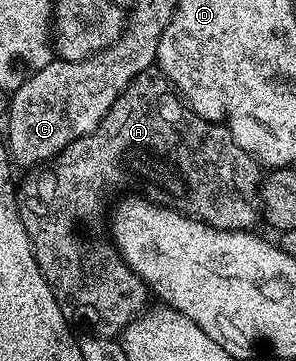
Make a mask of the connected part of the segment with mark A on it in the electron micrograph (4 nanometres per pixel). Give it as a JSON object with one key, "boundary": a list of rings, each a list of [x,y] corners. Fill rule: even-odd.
{"boundary":[[[152,67],[147,69],[145,72],[140,72],[140,74],[131,81],[128,86],[123,89],[123,91],[119,94],[119,98],[115,98],[115,102],[111,106],[111,110],[107,110],[107,114],[103,117],[103,119],[99,122],[99,126],[95,129],[94,132],[91,134],[87,134],[83,138],[79,138],[75,142],[71,142],[65,147],[64,150],[58,156],[53,157],[52,160],[34,167],[32,170],[26,171],[24,173],[25,181],[20,181],[19,187],[16,189],[17,194],[17,213],[21,216],[21,221],[23,222],[23,226],[27,230],[27,234],[31,238],[31,242],[33,243],[33,253],[35,254],[35,258],[37,259],[37,265],[39,266],[39,270],[43,274],[43,278],[45,281],[51,285],[53,288],[53,293],[55,294],[55,298],[59,302],[59,306],[63,310],[63,314],[65,315],[65,319],[72,322],[74,325],[77,324],[89,324],[88,331],[90,333],[96,334],[98,336],[107,336],[110,338],[116,337],[118,334],[124,332],[125,328],[136,316],[141,315],[142,312],[146,311],[147,305],[150,303],[148,300],[151,300],[151,293],[148,288],[146,288],[143,281],[136,274],[133,273],[131,270],[131,266],[127,266],[127,262],[124,258],[121,257],[120,252],[117,250],[116,244],[113,242],[112,235],[109,230],[109,226],[107,223],[107,209],[110,207],[111,199],[109,200],[109,195],[112,194],[113,188],[121,187],[125,189],[121,190],[136,190],[138,193],[144,194],[148,199],[152,200],[155,204],[164,204],[170,208],[176,208],[178,212],[186,213],[190,216],[196,216],[197,219],[205,221],[206,224],[214,224],[217,228],[231,228],[234,230],[245,230],[248,229],[250,226],[253,226],[253,223],[256,220],[259,220],[259,212],[255,205],[258,203],[259,200],[259,189],[261,187],[261,181],[263,179],[263,168],[258,161],[253,159],[251,153],[243,148],[243,146],[239,146],[239,142],[235,142],[235,138],[230,134],[228,127],[224,123],[221,122],[214,122],[211,120],[205,120],[202,116],[194,112],[192,108],[189,107],[188,103],[179,95],[176,88],[173,87],[173,83],[170,82],[163,73],[160,72],[156,67]]]}

